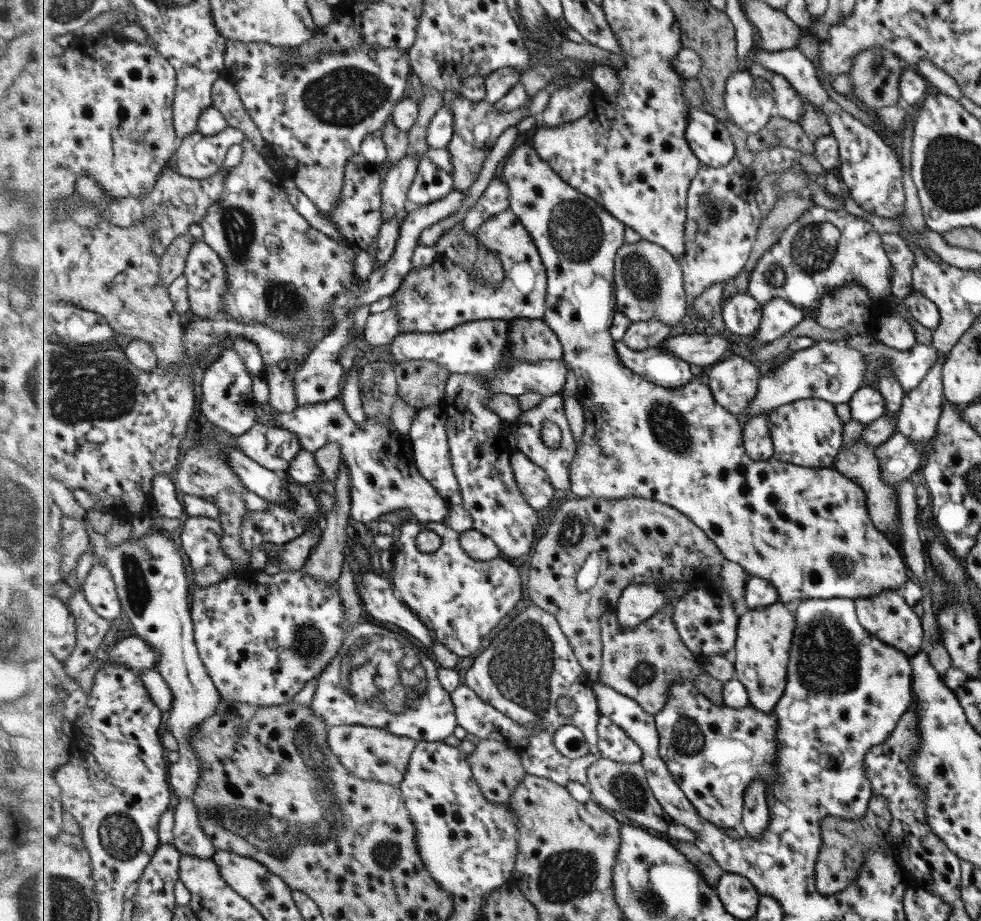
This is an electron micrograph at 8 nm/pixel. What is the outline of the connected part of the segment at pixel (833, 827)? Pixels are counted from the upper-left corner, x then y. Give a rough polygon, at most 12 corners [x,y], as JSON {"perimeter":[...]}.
{"perimeter":[[872,796],[859,821],[823,817],[819,894],[857,878],[863,853],[888,837],[890,813]]}

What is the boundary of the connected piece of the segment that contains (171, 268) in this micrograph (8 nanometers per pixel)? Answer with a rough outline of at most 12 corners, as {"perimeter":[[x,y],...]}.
{"perimeter":[[190,233],[160,257],[160,283],[167,289],[184,274],[195,242]]}

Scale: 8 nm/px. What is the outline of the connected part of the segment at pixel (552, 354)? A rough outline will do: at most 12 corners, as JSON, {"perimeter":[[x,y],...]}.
{"perimeter":[[543,318],[512,321],[497,374],[521,362],[562,360],[564,346]]}

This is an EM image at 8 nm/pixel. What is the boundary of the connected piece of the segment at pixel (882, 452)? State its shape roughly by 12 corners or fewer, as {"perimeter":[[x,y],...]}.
{"perimeter":[[899,432],[874,448],[880,479],[895,486],[927,456]]}

